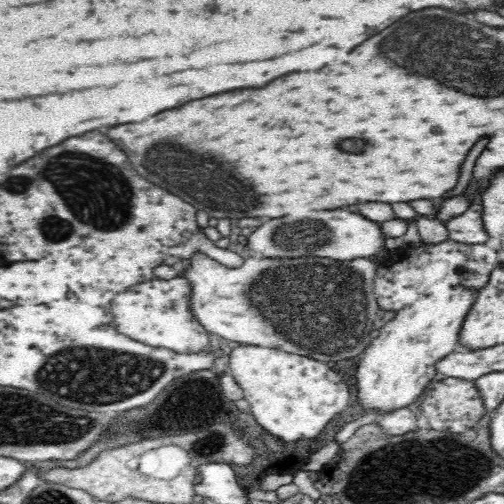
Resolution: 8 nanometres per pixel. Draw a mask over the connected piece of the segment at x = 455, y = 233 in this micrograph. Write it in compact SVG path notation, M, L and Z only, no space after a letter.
M470 204L466 212L446 220L450 240L466 245L477 245L478 242L484 244L488 238L486 238L486 232L482 230L480 214L482 214L482 206Z

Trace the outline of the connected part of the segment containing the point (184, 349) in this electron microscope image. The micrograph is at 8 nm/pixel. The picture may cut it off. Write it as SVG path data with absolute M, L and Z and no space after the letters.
M182 276L169 280L155 278L118 294L108 309L109 323L122 334L148 346L182 355L199 354L208 349L210 336L191 316L187 308L188 299L189 286Z

